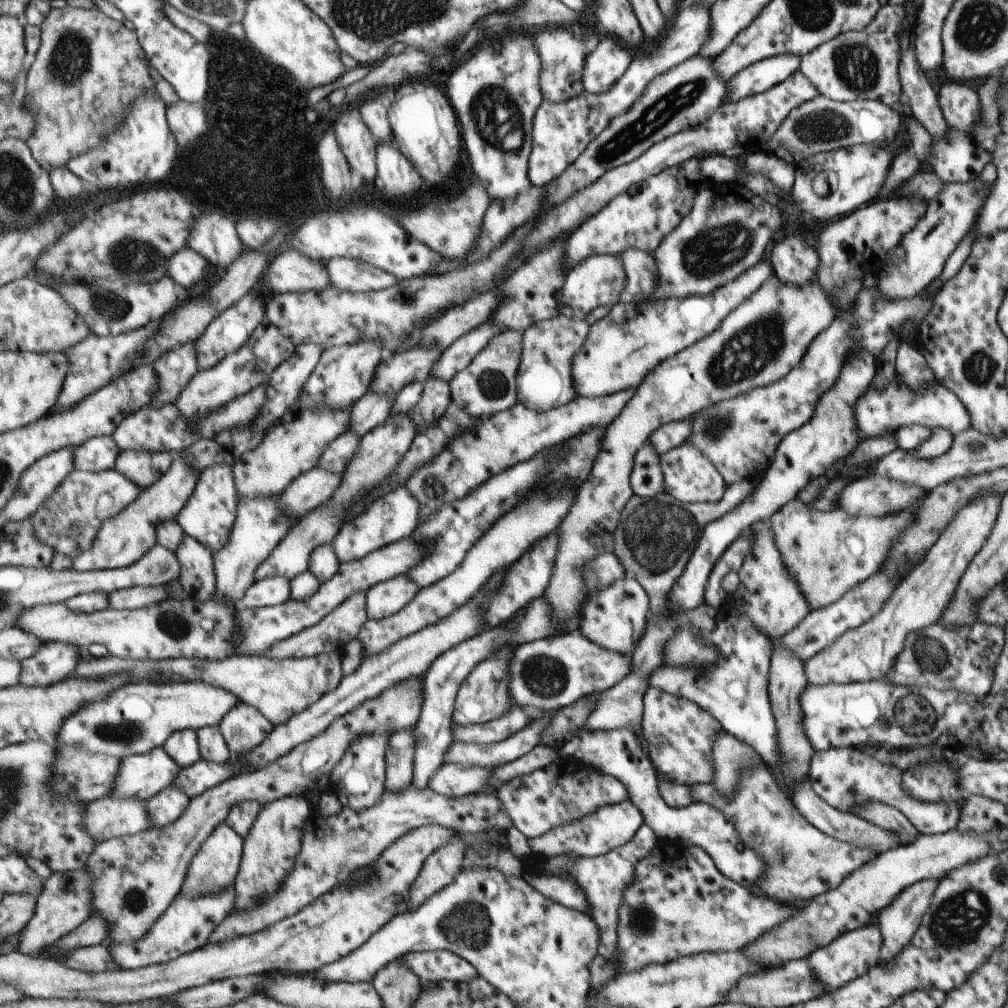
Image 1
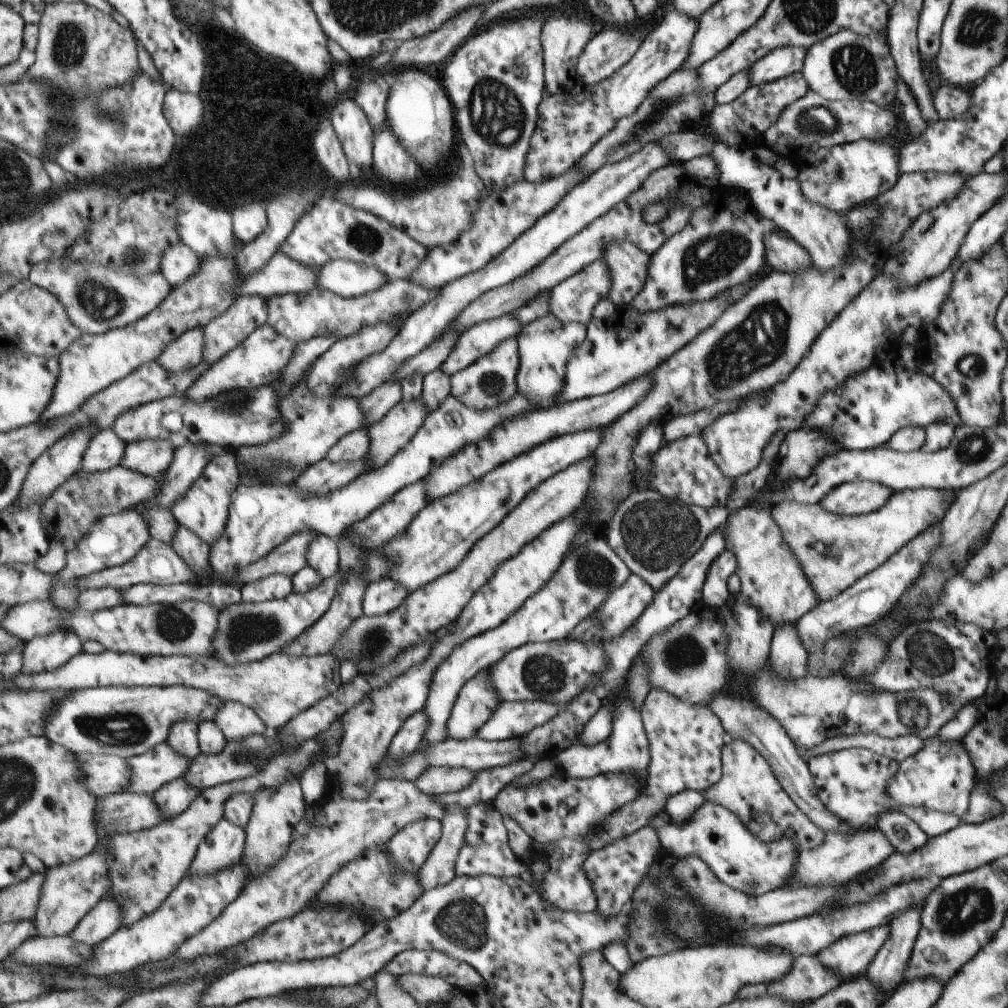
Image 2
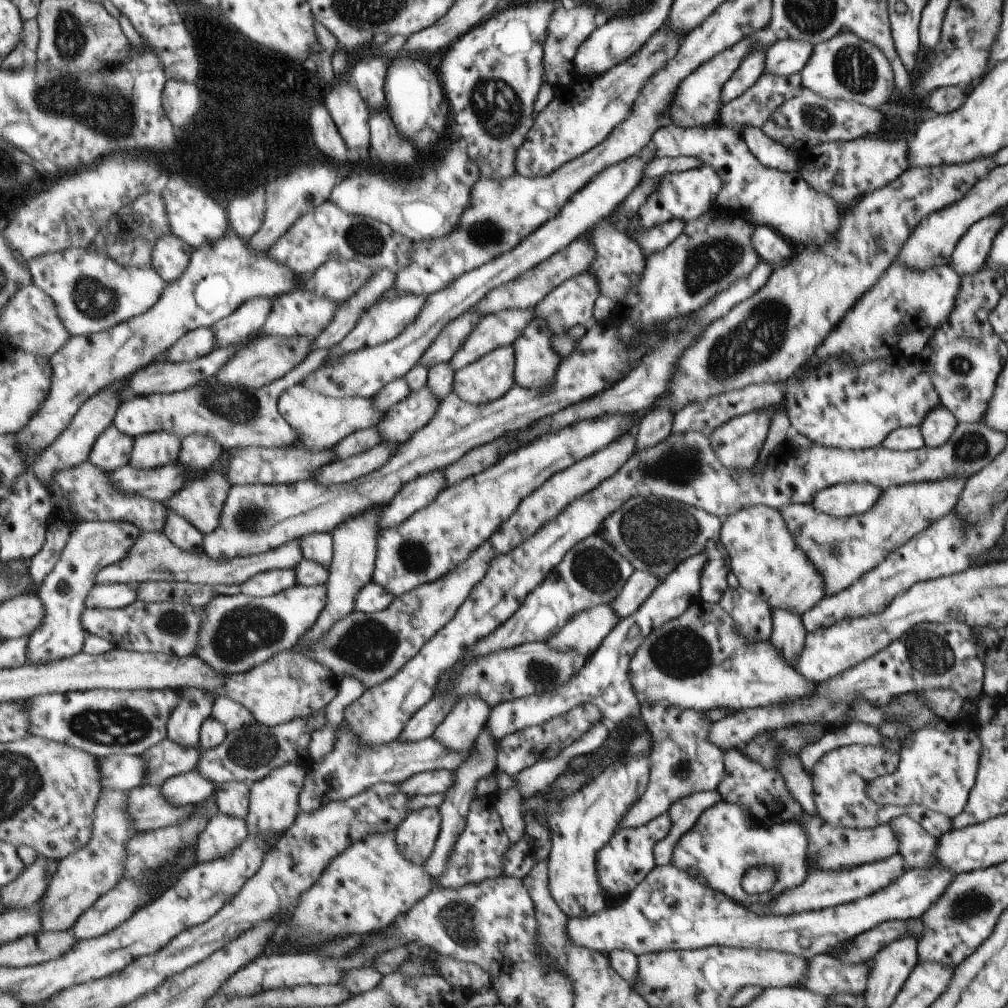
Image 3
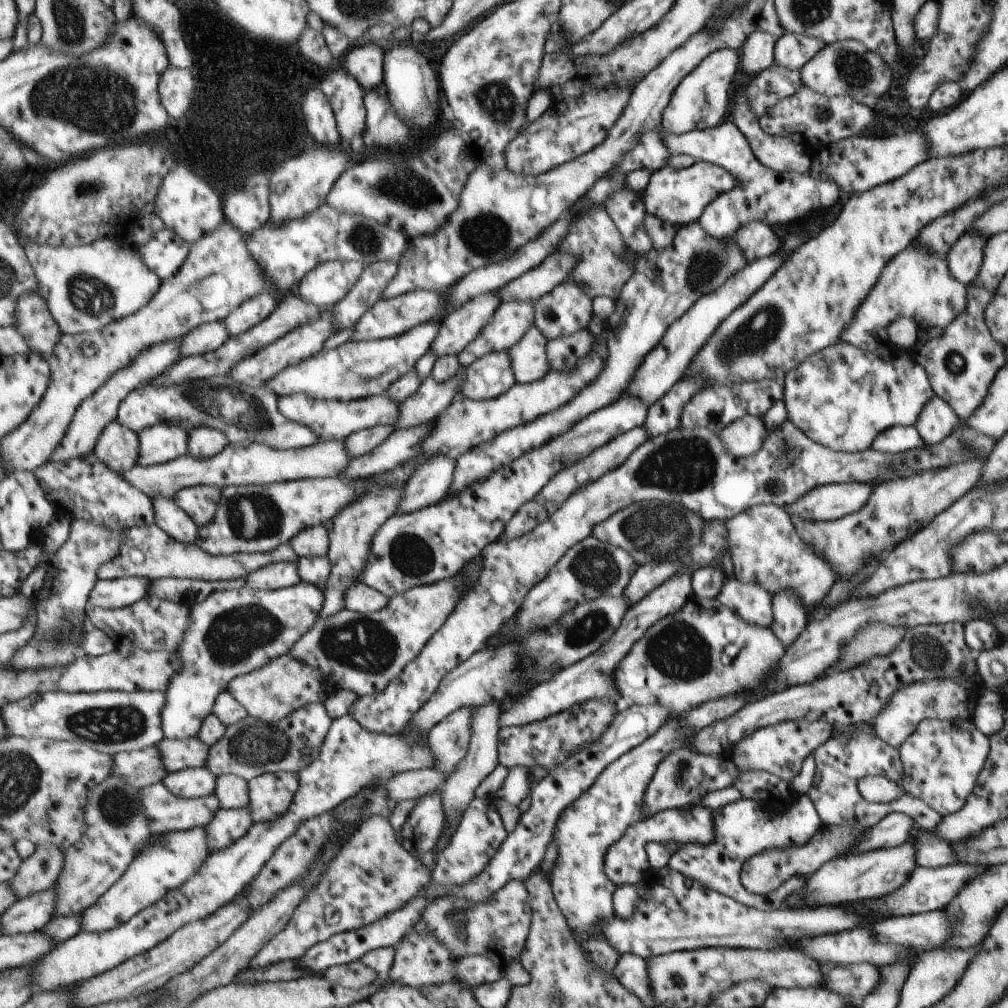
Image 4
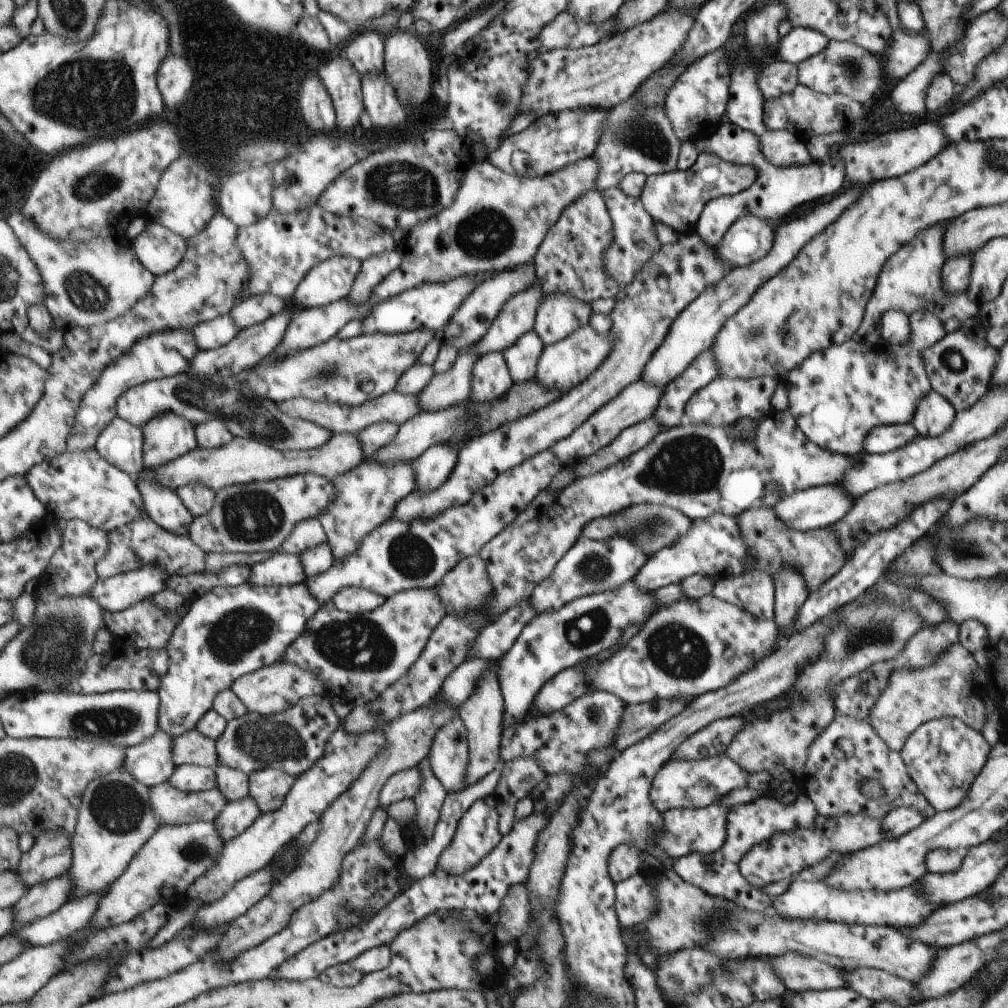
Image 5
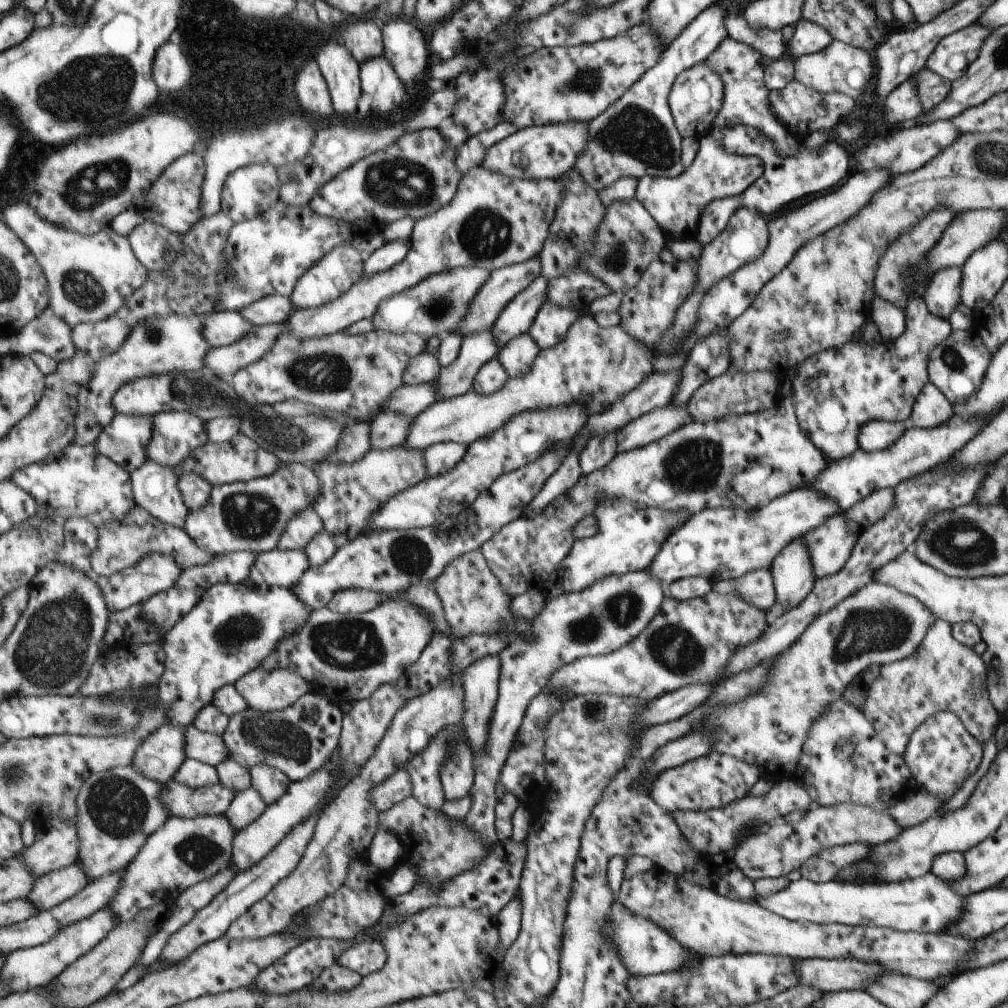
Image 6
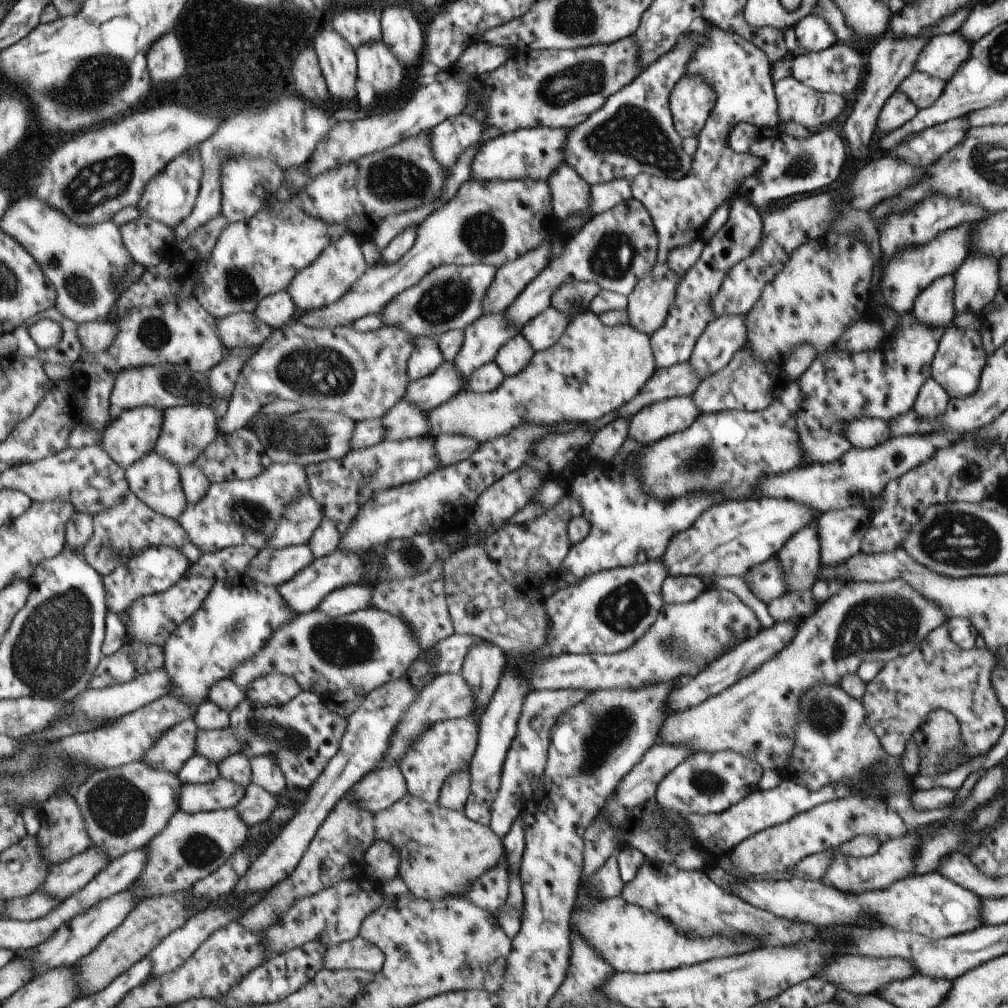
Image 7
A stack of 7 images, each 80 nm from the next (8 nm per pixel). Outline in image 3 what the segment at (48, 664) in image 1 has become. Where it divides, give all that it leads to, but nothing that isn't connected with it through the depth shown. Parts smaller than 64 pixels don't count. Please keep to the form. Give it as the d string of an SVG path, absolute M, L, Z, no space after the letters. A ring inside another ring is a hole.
M83 521L71 534L56 567L45 577L39 596L43 600L46 615L42 625L29 638L28 662L31 665L46 665L71 658L83 650L86 632L82 614L86 598L96 584L97 575L115 563L119 564L130 555L131 549L143 532L131 521Z

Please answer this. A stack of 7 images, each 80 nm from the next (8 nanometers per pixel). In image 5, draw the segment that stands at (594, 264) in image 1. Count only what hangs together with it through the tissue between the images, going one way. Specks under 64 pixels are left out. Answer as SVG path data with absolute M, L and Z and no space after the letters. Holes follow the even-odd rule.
M553 292L541 298L532 329L543 345L555 344L579 326L588 324L591 312L589 303Z

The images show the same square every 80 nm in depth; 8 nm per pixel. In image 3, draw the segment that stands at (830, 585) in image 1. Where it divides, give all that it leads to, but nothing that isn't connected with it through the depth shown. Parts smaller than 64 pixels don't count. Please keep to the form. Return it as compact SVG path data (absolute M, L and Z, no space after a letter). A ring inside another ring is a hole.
M950 477L942 481L911 483L882 489L875 504L867 512L836 519L828 514L819 512L811 504L803 503L793 503L784 506L779 512L797 548L801 550L805 558L820 573L824 596L830 597L853 584L861 575L871 570L898 546L905 544L912 536L927 528L932 522L943 518L947 513L951 513L966 478L956 477L953 479Z

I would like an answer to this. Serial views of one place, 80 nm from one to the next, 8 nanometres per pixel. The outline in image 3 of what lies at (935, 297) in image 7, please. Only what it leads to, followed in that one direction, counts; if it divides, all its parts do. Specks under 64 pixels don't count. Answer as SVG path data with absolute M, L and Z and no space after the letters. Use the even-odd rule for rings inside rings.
M999 211L974 222L957 241L949 266L959 276L975 272L987 260L993 239L1002 226Z

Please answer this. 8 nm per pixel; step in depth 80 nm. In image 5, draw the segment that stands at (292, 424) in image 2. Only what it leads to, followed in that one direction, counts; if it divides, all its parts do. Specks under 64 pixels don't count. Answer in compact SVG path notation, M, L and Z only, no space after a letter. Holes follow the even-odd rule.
M399 390L389 392L388 395L381 396L380 399L371 400L371 402L361 406L361 408L351 408L349 406L341 406L339 404L321 403L309 398L295 397L283 403L277 404L282 412L285 412L289 417L295 419L304 419L321 424L323 428L329 428L334 434L349 434L362 433L373 424L392 421L399 426L403 425L410 418L421 413L420 394L419 395L404 395L400 394Z

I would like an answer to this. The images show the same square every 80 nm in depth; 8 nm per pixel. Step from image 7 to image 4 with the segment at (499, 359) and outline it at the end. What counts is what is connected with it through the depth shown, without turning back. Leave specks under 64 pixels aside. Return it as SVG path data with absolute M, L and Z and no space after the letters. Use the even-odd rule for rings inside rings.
M533 324L507 350L515 383L541 380L550 366L546 359L546 338Z

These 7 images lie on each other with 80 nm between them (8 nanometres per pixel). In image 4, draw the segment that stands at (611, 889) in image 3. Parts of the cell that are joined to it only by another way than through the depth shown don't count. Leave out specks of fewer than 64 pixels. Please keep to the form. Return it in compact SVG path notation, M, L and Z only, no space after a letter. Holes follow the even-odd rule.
M697 806L685 813L681 813L680 810L665 809L628 826L616 841L607 847L603 855L603 872L605 876L615 887L635 885L636 882L643 878L645 872L651 868L644 850L652 843L675 841L678 848L682 844L690 842L699 843L700 845L712 843L714 839L712 812L709 809Z

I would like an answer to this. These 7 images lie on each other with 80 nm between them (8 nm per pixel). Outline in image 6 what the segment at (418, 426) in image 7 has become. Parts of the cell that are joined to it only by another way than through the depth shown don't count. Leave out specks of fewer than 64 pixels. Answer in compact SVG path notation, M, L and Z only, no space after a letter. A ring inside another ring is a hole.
M383 412L371 422L372 450L402 446L413 426L413 418L401 412Z

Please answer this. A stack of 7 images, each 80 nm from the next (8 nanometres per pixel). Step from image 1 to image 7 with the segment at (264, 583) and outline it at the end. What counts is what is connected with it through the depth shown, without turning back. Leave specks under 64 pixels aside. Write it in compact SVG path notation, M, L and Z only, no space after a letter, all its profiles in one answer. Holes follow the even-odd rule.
M309 545L276 549L265 547L246 568L246 578L266 585L281 586L307 568L315 556Z

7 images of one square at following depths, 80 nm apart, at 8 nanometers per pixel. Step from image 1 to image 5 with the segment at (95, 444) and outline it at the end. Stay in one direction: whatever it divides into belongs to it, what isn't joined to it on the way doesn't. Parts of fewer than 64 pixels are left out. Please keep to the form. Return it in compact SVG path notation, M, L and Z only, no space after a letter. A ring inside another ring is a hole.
M121 416L109 424L96 443L96 450L105 460L125 470L133 479L146 469L144 448L143 426L137 426Z

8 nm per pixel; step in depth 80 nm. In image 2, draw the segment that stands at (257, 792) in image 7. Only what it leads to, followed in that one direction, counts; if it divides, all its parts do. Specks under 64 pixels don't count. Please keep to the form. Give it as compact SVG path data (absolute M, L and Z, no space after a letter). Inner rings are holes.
M224 818L200 844L189 874L206 877L240 865L247 839L243 827Z

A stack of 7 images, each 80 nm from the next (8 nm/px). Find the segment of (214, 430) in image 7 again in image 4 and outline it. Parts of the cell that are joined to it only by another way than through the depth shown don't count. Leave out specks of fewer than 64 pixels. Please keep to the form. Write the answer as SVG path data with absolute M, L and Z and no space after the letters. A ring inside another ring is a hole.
M159 423L139 434L138 464L150 467L188 454L188 434L183 426Z

